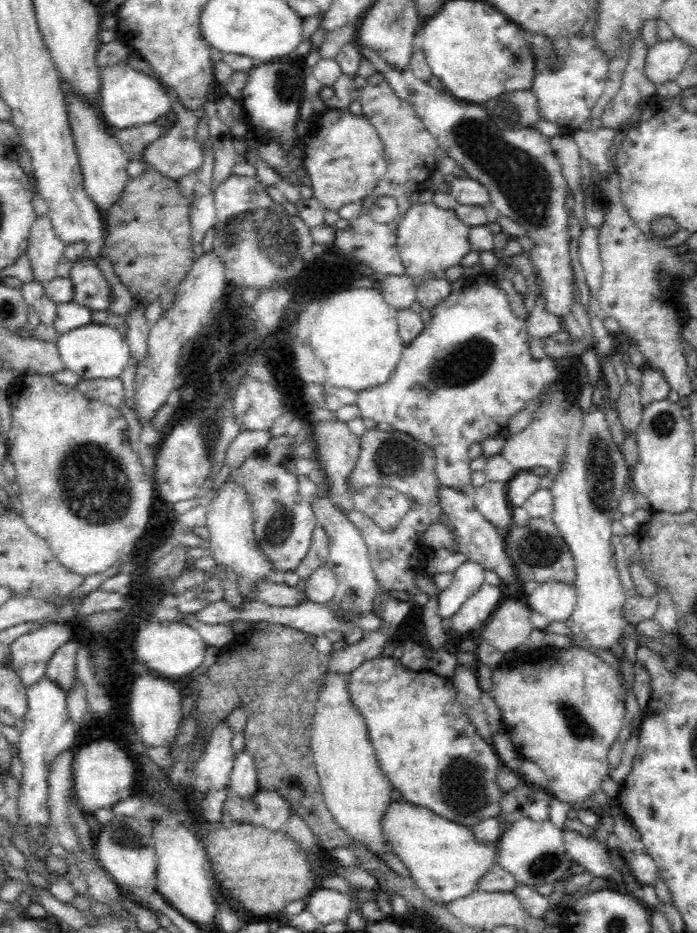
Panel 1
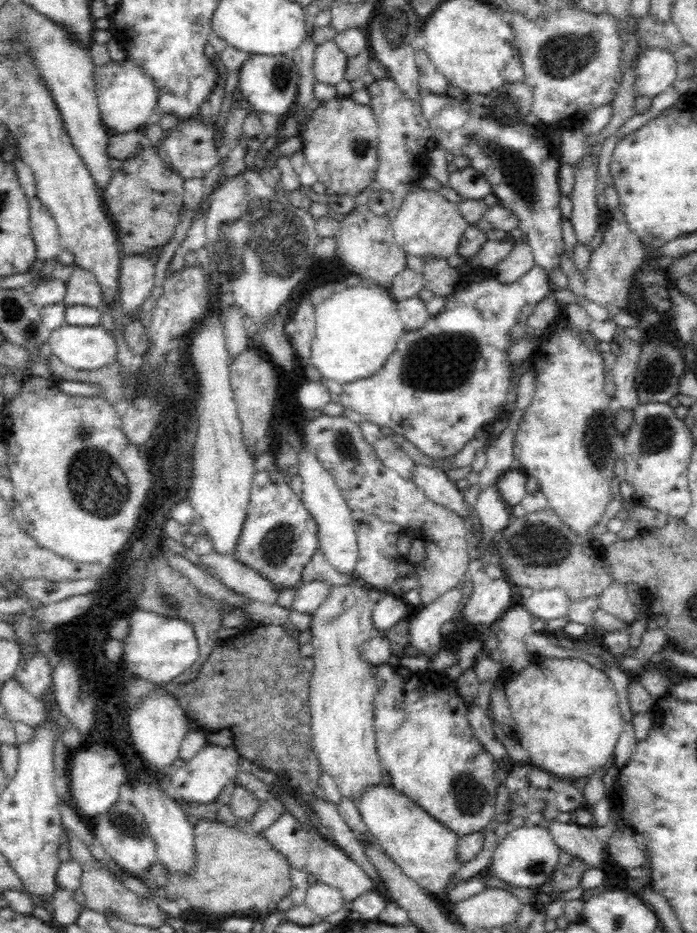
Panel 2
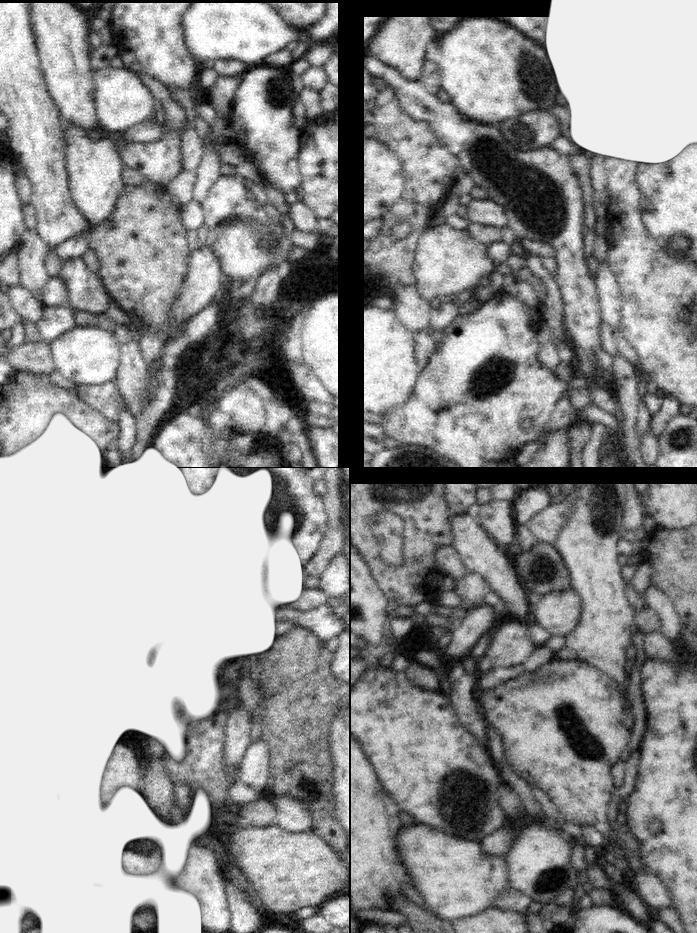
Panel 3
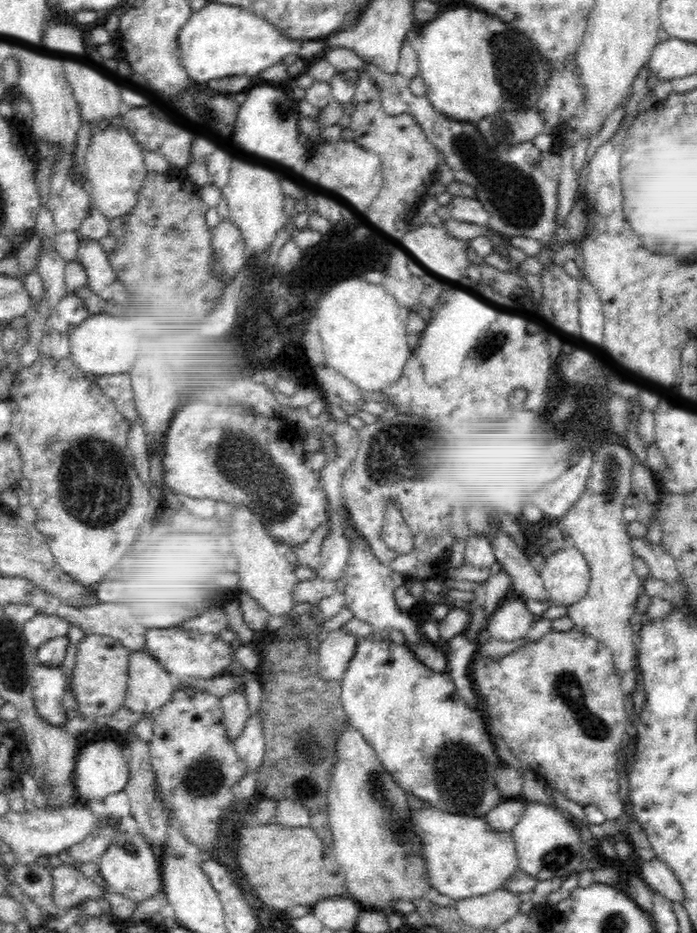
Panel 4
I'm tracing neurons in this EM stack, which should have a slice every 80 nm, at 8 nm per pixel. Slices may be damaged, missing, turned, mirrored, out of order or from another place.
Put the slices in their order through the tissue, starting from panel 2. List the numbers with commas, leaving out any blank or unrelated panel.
2, 1, 3, 4

